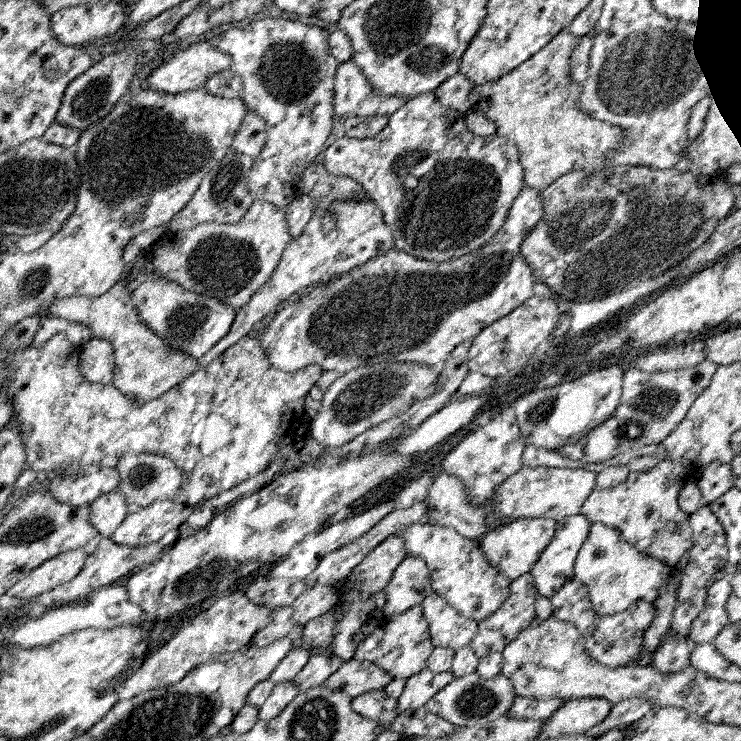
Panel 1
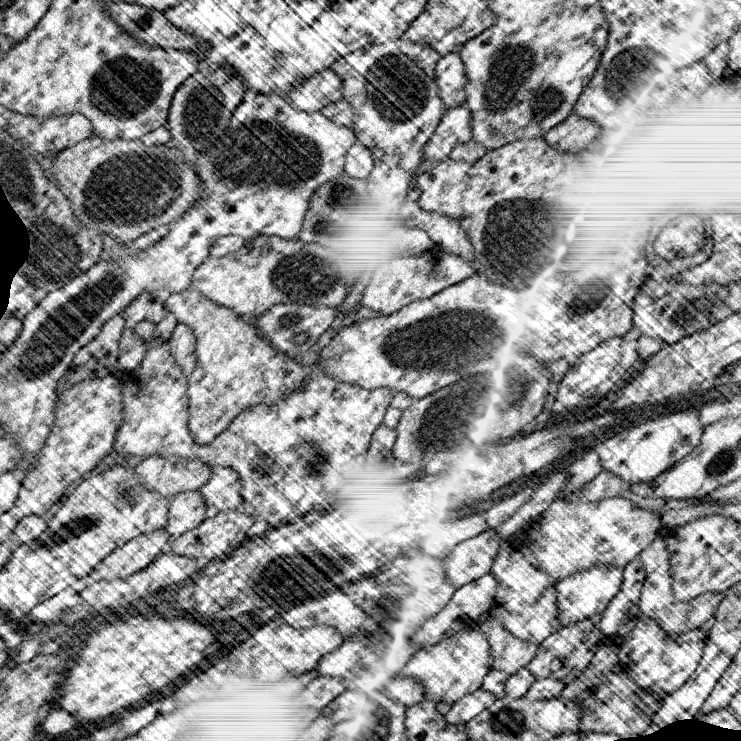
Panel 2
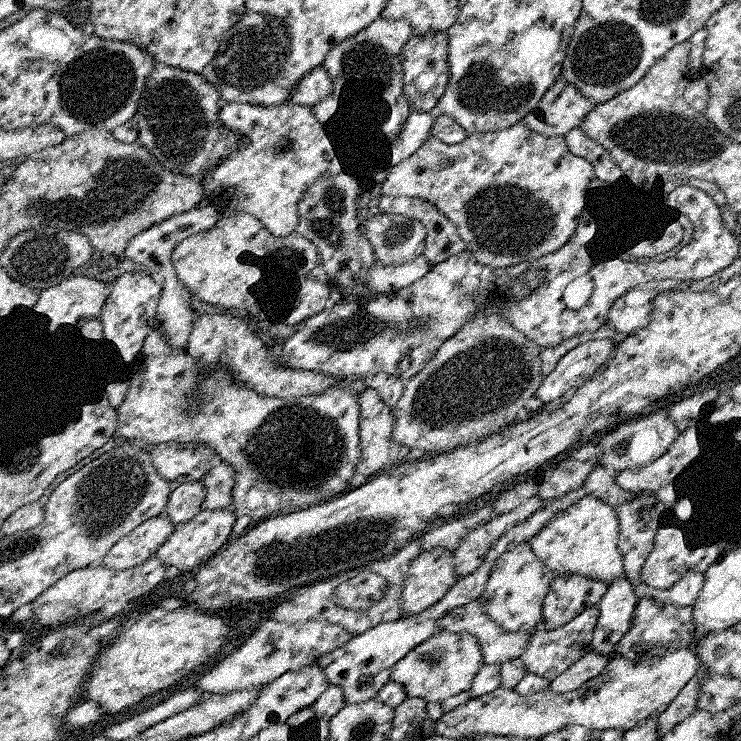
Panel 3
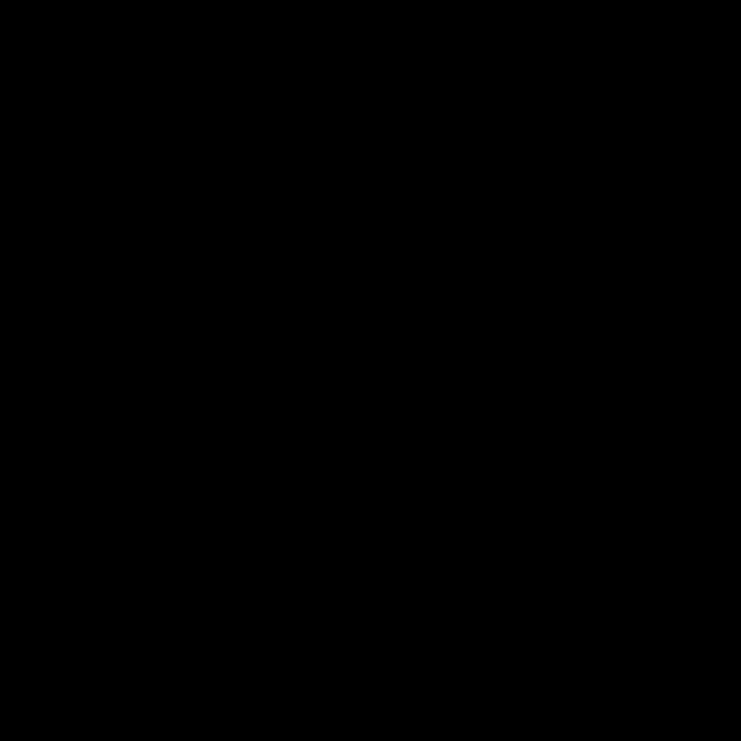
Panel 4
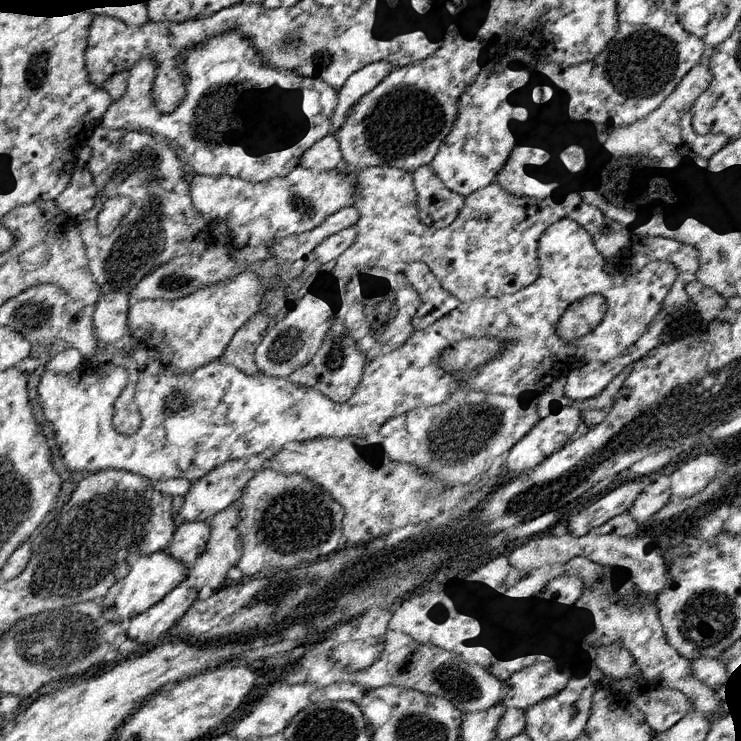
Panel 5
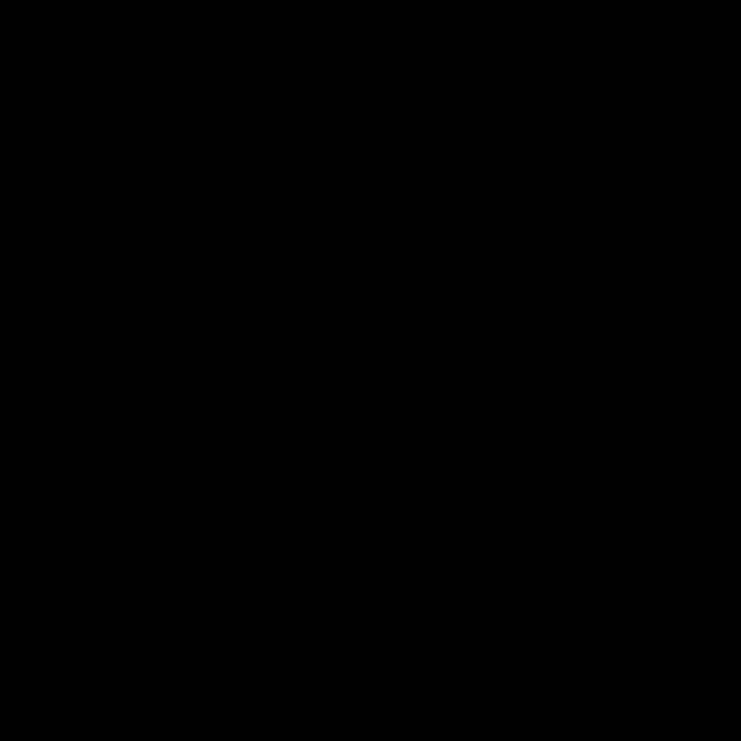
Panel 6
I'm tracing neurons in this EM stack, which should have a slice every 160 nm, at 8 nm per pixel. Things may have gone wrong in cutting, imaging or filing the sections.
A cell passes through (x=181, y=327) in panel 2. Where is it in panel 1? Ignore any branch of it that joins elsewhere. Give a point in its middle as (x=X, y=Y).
(x=97, y=360)

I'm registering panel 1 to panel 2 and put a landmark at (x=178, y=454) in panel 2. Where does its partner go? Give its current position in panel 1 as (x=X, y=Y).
(x=110, y=453)

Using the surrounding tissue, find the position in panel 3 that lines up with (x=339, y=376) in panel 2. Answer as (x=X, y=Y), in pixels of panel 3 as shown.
(x=319, y=365)

